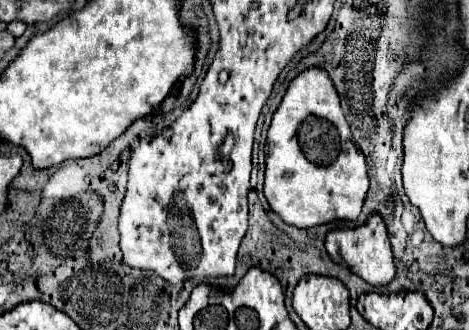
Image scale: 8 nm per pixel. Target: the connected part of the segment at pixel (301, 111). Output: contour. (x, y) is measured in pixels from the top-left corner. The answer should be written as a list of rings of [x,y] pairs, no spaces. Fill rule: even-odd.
[[[321,68],[301,72],[285,90],[279,108],[273,114],[267,132],[267,158],[265,158],[265,188],[263,194],[271,210],[287,224],[297,228],[311,228],[331,220],[357,220],[365,194],[369,190],[369,174],[363,152],[353,144],[351,130],[341,110],[339,96],[329,74]]]

